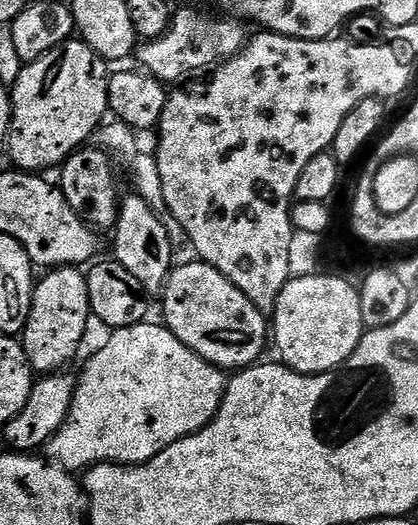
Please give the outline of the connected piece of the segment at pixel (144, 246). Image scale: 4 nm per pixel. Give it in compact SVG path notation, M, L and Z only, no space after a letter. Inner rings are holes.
M132 194L124 195L119 206L119 216L115 220L113 235L115 235L115 252L113 259L121 262L137 282L149 294L159 294L163 285L167 283L173 267L171 261L171 244L173 238L167 233L164 217L154 212L150 202L144 196Z

